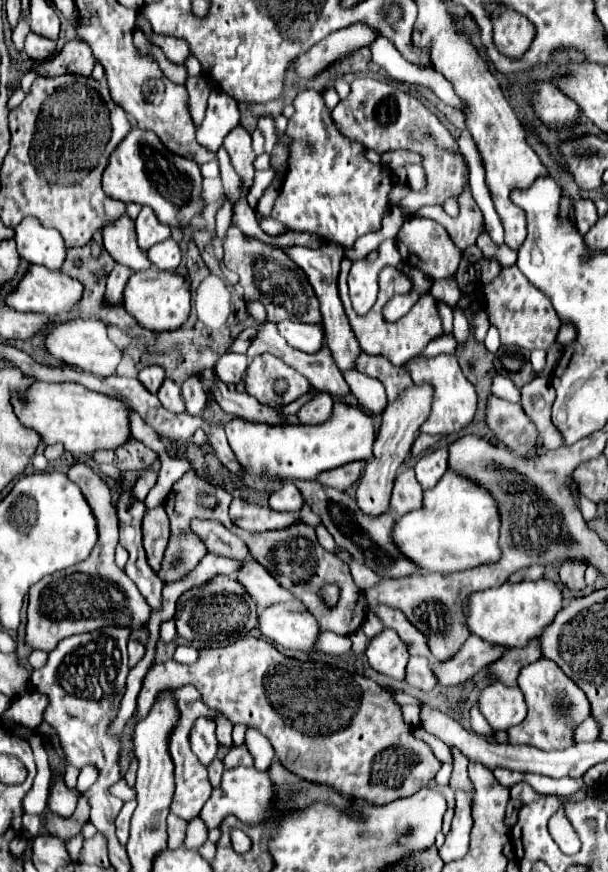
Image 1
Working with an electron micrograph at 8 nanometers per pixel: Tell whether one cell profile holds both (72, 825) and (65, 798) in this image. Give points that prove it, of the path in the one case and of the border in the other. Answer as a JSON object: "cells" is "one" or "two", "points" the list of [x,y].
{"cells":"two","points":[[49,810],[68,819],[76,810],[77,802],[81,795]]}

